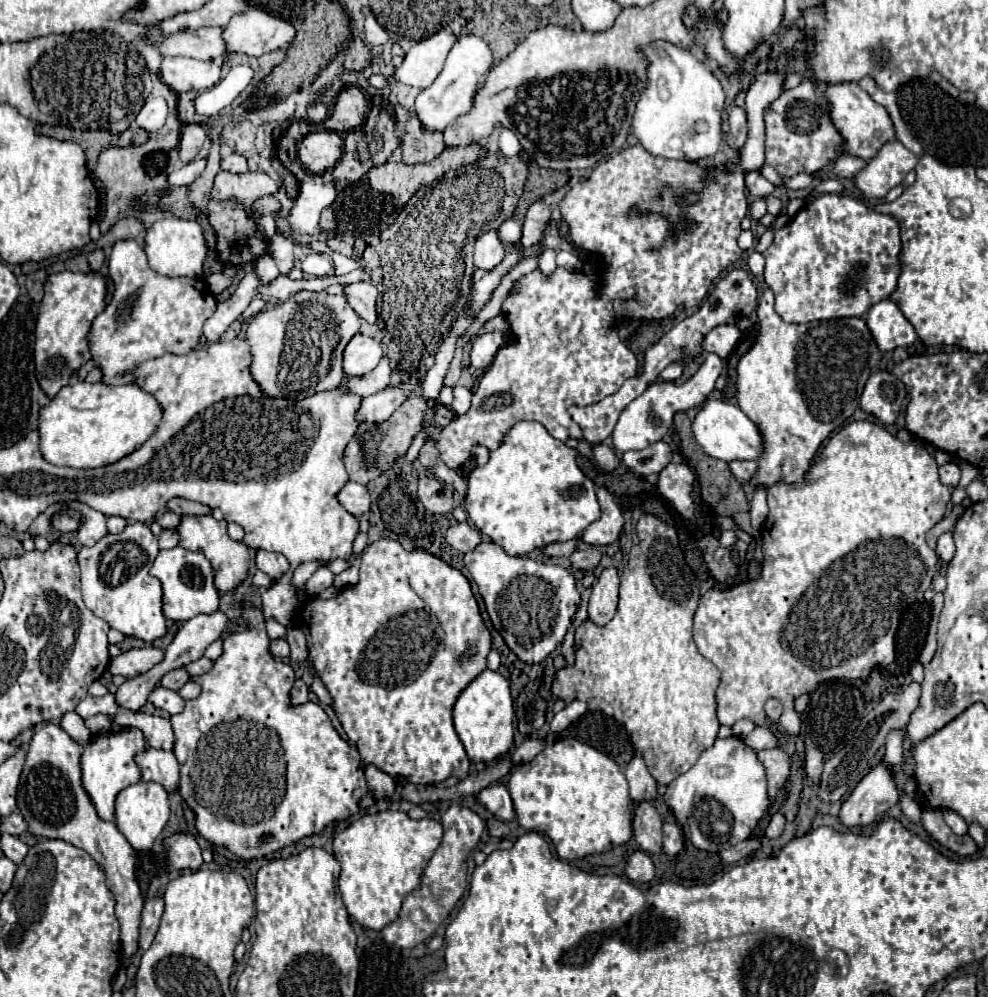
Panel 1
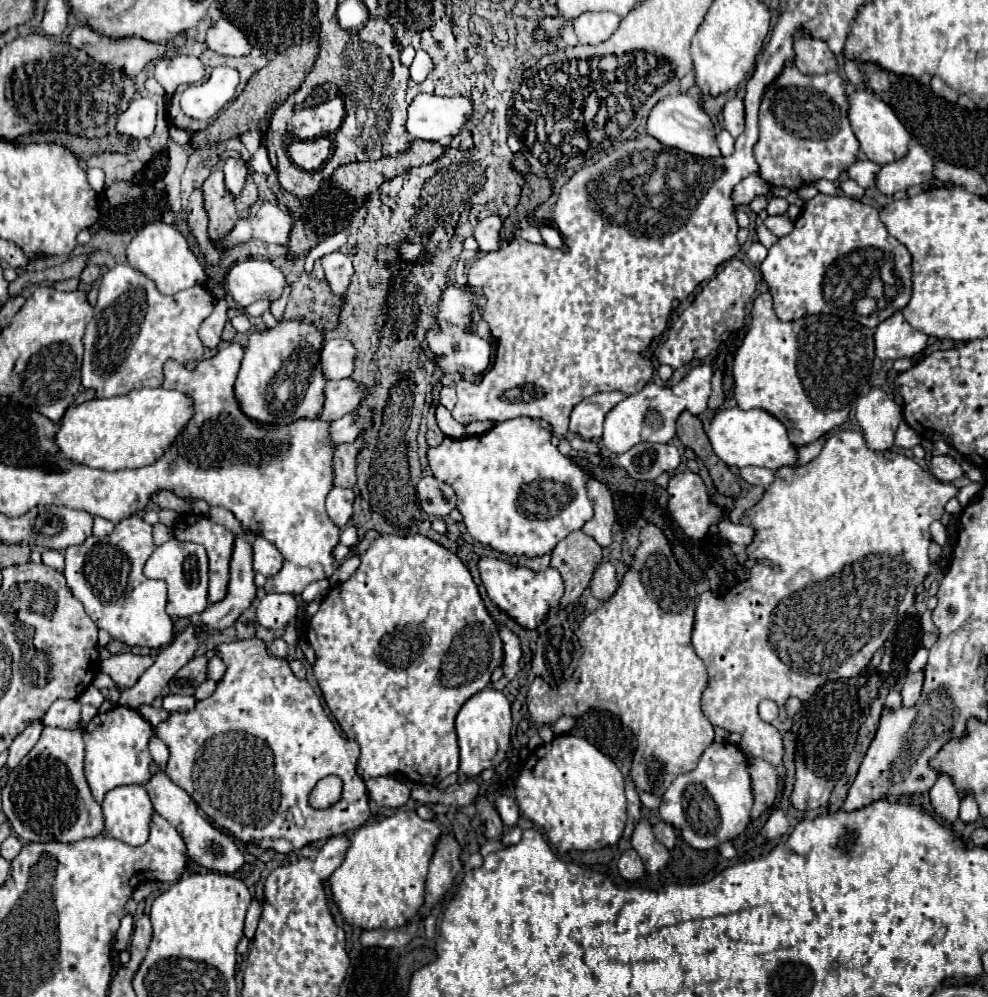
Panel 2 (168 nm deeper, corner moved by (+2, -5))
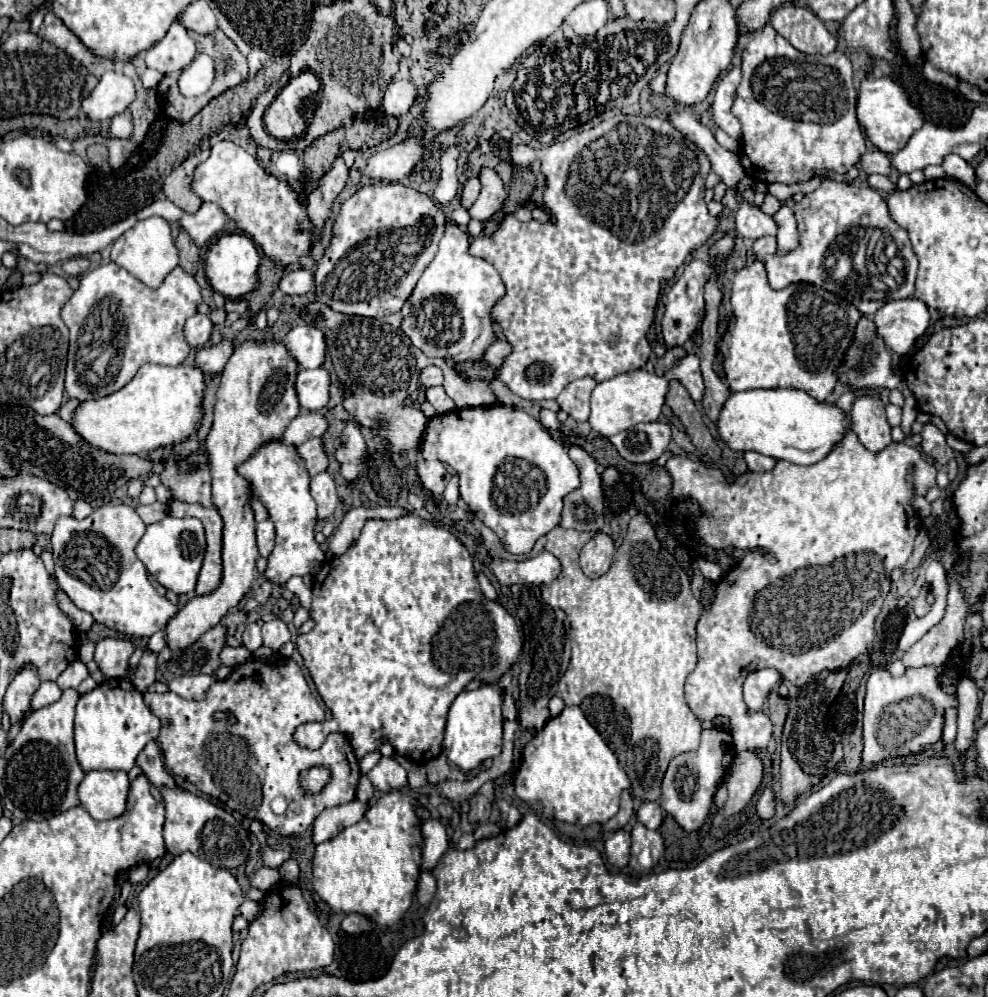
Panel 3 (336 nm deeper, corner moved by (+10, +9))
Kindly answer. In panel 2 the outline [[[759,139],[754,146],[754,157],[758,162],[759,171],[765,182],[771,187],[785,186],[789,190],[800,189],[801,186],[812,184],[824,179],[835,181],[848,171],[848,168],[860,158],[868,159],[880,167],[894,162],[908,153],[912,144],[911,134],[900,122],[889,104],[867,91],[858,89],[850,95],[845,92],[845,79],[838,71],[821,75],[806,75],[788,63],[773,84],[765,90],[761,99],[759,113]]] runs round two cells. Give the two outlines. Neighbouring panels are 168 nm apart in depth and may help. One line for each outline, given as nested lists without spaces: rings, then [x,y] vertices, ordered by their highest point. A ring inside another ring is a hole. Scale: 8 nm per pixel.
[[[788,63],[761,99],[759,139],[754,157],[765,182],[771,187],[800,189],[824,179],[835,181],[862,158],[859,142],[848,121],[848,100],[845,79],[838,71],[821,75],[806,75]]]
[[[858,89],[856,92],[852,92],[847,96],[847,100],[849,105],[848,121],[859,142],[862,158],[868,159],[881,167],[902,158],[908,153],[910,144],[912,144],[911,134],[900,122],[889,104],[884,103],[875,93],[867,91],[867,89]]]

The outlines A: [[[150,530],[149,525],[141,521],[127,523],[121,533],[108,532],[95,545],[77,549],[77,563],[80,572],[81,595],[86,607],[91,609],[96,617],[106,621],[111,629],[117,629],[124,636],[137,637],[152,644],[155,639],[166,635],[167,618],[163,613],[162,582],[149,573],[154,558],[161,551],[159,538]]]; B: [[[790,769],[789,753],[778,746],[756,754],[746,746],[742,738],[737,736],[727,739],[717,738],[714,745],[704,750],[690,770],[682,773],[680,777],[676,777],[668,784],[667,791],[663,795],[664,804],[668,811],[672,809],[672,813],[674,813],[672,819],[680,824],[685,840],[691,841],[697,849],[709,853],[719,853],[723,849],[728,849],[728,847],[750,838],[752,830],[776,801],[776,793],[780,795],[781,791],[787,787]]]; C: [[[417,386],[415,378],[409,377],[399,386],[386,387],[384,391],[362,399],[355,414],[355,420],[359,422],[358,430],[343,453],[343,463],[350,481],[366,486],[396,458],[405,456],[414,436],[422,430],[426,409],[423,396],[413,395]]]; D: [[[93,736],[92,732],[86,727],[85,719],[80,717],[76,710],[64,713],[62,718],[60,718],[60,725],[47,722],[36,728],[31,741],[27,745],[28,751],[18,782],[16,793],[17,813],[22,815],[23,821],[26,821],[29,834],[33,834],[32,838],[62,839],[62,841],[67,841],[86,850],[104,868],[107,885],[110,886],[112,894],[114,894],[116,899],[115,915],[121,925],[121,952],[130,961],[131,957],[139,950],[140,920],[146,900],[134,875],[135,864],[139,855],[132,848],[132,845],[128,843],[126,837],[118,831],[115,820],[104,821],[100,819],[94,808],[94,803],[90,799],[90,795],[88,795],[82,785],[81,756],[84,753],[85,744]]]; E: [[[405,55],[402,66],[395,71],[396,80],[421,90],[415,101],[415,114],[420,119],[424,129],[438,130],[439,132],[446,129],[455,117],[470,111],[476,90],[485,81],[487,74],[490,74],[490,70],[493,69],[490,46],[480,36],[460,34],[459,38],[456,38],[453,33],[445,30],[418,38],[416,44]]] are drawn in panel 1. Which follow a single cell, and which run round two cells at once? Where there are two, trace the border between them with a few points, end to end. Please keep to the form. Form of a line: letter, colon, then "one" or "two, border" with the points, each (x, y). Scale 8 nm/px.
A: one
B: two, border (757, 754), (757, 759), (765, 774), (767, 796), (773, 801)
C: two, border (413, 395), (379, 424), (364, 421), (359, 423)
D: two, border (59, 726), (75, 740), (81, 741), (84, 744)
E: two, border (457, 38), (447, 52), (443, 66), (438, 74), (427, 87), (421, 90)

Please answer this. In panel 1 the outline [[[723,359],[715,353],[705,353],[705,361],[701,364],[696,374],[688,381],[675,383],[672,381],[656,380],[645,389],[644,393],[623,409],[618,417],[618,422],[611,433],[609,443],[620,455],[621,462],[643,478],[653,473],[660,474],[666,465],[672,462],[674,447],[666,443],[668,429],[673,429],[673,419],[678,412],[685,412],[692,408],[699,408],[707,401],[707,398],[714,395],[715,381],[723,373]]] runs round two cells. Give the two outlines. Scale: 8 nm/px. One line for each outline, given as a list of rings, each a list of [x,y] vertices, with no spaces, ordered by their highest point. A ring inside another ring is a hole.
[[[705,353],[705,361],[688,381],[679,384],[659,379],[650,384],[642,395],[628,403],[628,406],[620,413],[609,439],[613,449],[619,455],[623,455],[626,451],[645,449],[654,442],[666,439],[668,437],[666,433],[668,429],[672,431],[673,419],[678,412],[699,408],[707,401],[707,398],[716,393],[714,384],[723,373],[723,361],[715,353]]]
[[[663,439],[648,445],[645,449],[626,451],[620,455],[621,462],[629,471],[643,478],[653,473],[660,474],[673,459],[674,447],[670,448],[667,441],[668,439]]]

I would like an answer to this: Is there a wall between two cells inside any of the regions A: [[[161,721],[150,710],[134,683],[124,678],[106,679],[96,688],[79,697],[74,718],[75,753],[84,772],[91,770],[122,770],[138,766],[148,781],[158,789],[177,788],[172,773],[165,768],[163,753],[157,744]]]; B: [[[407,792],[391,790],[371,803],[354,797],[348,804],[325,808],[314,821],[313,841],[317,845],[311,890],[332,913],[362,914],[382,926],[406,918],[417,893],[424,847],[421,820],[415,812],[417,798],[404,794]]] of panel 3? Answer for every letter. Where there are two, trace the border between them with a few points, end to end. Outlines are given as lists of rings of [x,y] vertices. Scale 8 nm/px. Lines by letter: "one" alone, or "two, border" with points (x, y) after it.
A: two, border (155, 740), (153, 738), (139, 752), (135, 758), (135, 764)
B: two, border (370, 803), (363, 816), (357, 821), (344, 827), (326, 841), (317, 844)

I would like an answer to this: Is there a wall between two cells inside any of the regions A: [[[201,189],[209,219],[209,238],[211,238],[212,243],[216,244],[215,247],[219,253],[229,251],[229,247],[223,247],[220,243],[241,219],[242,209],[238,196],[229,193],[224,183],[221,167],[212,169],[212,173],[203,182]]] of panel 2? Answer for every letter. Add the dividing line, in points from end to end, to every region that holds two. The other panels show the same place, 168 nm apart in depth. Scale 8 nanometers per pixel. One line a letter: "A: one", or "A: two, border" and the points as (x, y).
A: one

